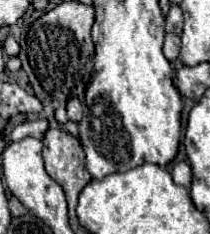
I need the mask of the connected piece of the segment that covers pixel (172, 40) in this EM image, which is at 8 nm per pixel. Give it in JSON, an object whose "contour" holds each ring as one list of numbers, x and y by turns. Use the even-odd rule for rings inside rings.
{"contour":[[167,33,165,35,165,45,163,45,163,53,169,61,175,61,177,55,179,55,179,47,181,47,181,39,179,35,173,35,173,33]]}

